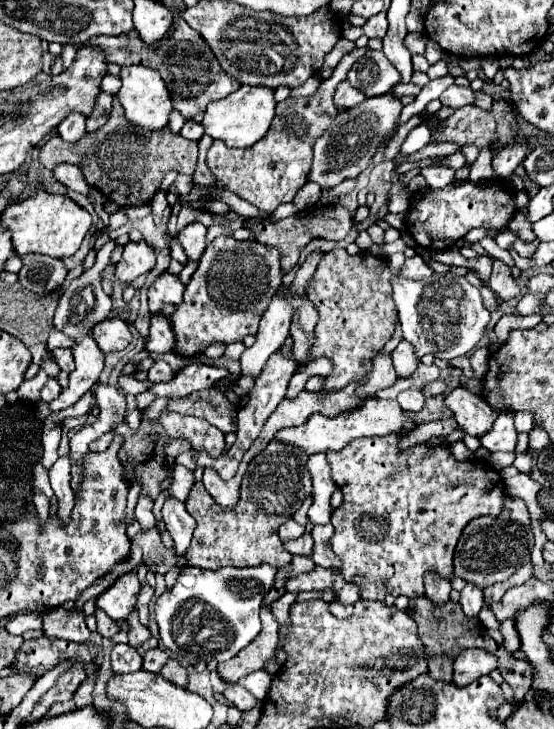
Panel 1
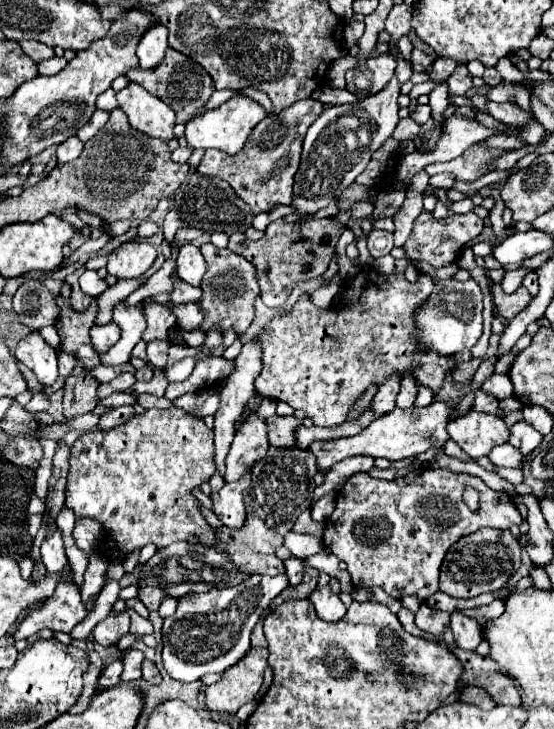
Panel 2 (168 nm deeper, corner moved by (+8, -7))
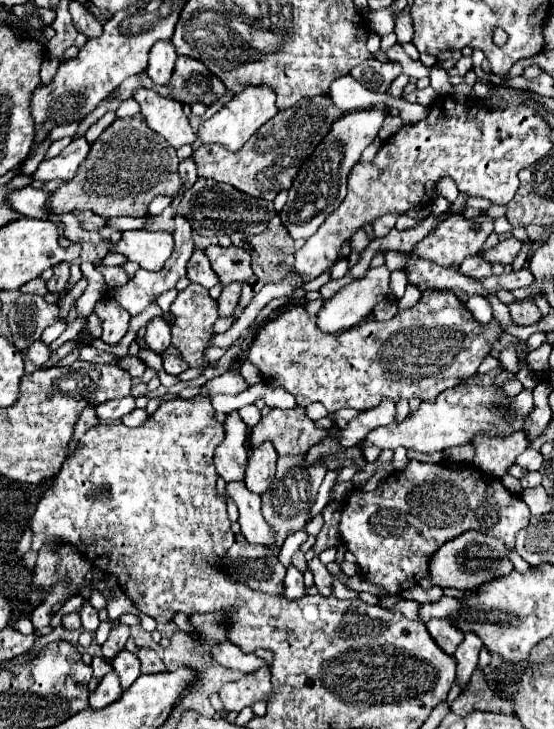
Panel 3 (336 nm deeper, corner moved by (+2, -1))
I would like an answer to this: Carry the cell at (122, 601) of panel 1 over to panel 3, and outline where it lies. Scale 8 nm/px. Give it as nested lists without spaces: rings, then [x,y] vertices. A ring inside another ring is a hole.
[[[119,625],[109,633],[109,639],[103,643],[101,651],[103,651],[103,659],[111,661],[117,653],[121,653],[125,649],[125,643],[129,639],[129,627],[127,625]]]

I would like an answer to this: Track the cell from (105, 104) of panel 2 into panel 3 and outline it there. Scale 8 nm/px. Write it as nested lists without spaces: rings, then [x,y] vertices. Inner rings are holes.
[[[127,99],[127,101],[121,101],[121,105],[115,113],[117,113],[117,117],[133,117],[133,115],[139,115],[141,109],[135,99]]]

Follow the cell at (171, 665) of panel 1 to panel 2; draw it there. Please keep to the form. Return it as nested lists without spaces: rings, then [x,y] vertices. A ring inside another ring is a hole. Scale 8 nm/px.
[[[143,661],[143,679],[151,685],[159,685],[161,683],[161,675],[159,675],[159,669],[155,667],[153,661]]]

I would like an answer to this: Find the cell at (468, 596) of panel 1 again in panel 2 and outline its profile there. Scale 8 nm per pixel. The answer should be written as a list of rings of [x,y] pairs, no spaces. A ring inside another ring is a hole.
[[[453,611],[451,613],[451,629],[455,635],[455,643],[461,649],[473,651],[479,643],[481,643],[481,625],[477,623],[477,619],[463,615],[461,611]]]

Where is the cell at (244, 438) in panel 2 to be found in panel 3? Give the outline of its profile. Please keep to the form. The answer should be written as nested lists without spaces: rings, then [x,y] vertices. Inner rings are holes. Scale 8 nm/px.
[[[265,443],[257,449],[249,451],[249,465],[247,465],[247,475],[245,475],[245,487],[251,493],[263,495],[275,477],[275,463],[277,463],[277,453],[273,445]]]

